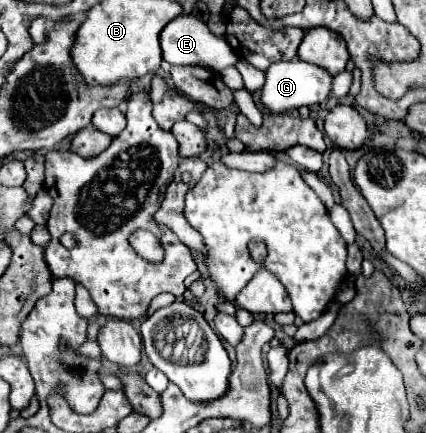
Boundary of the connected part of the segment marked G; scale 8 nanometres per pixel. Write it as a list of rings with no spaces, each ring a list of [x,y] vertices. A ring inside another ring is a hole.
[[[299,59],[295,61],[279,61],[273,63],[265,71],[265,83],[261,87],[261,105],[269,113],[289,113],[301,105],[315,105],[327,99],[331,89],[331,75],[327,71],[321,71],[321,67],[315,67],[311,63],[303,63]]]

